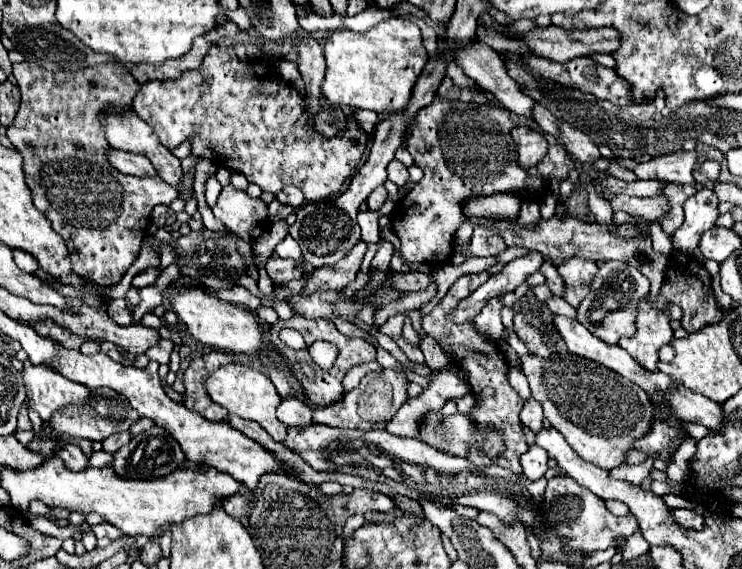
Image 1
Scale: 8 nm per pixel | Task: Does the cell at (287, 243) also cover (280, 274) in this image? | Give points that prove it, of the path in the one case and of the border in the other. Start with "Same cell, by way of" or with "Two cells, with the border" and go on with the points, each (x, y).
Two cells, with the border (275, 253), (278, 256), (281, 256), (285, 259), (302, 259)

